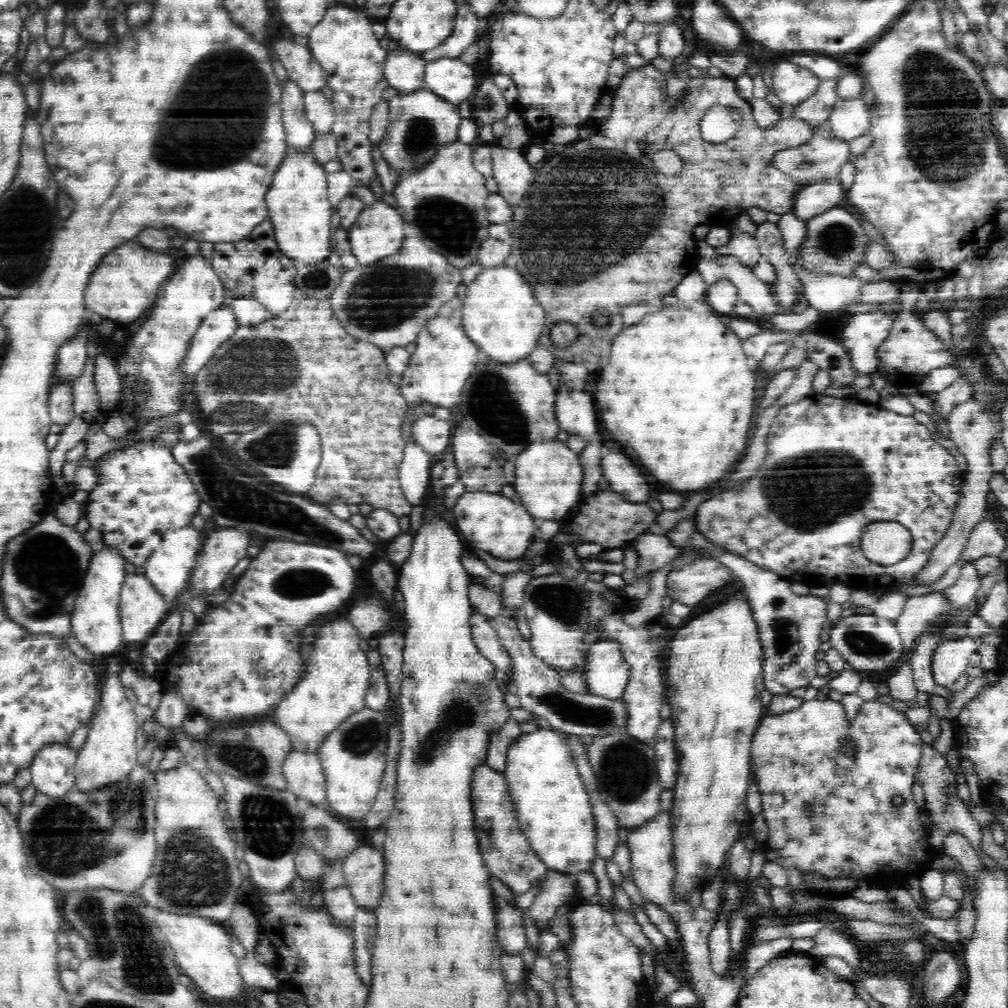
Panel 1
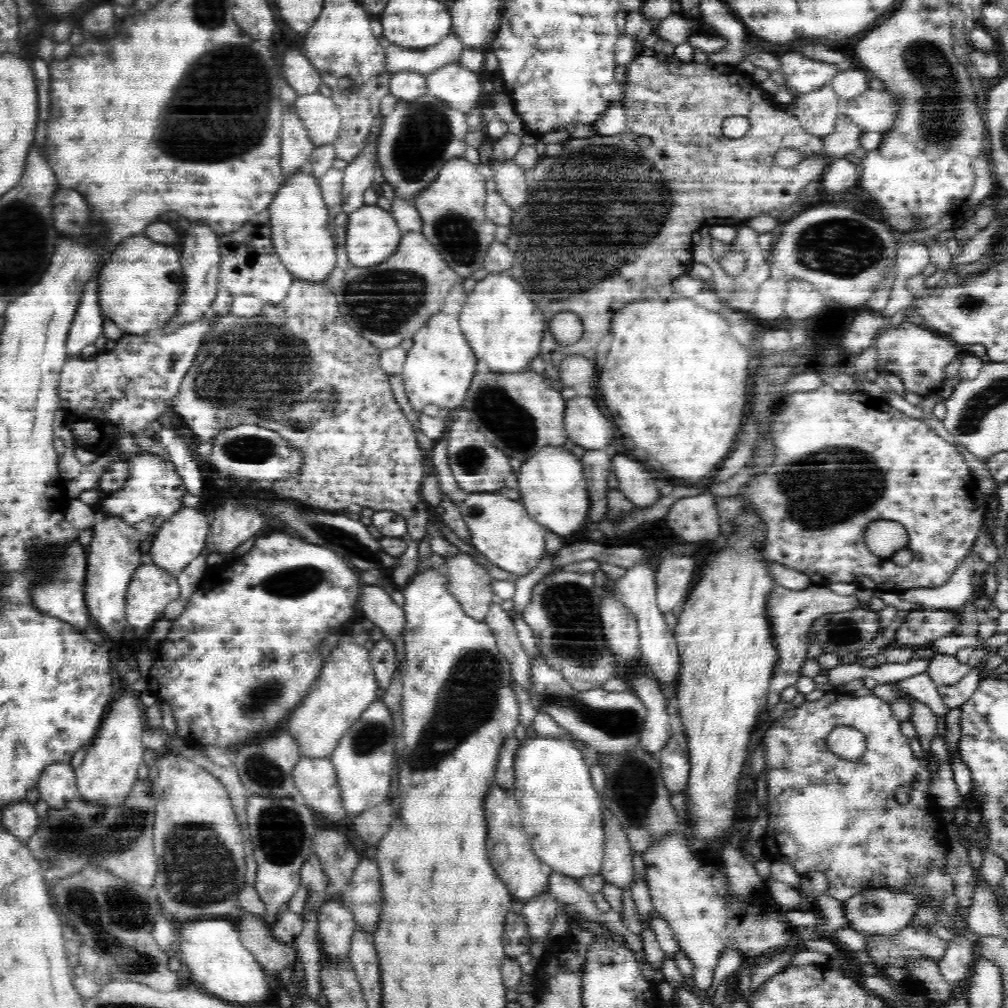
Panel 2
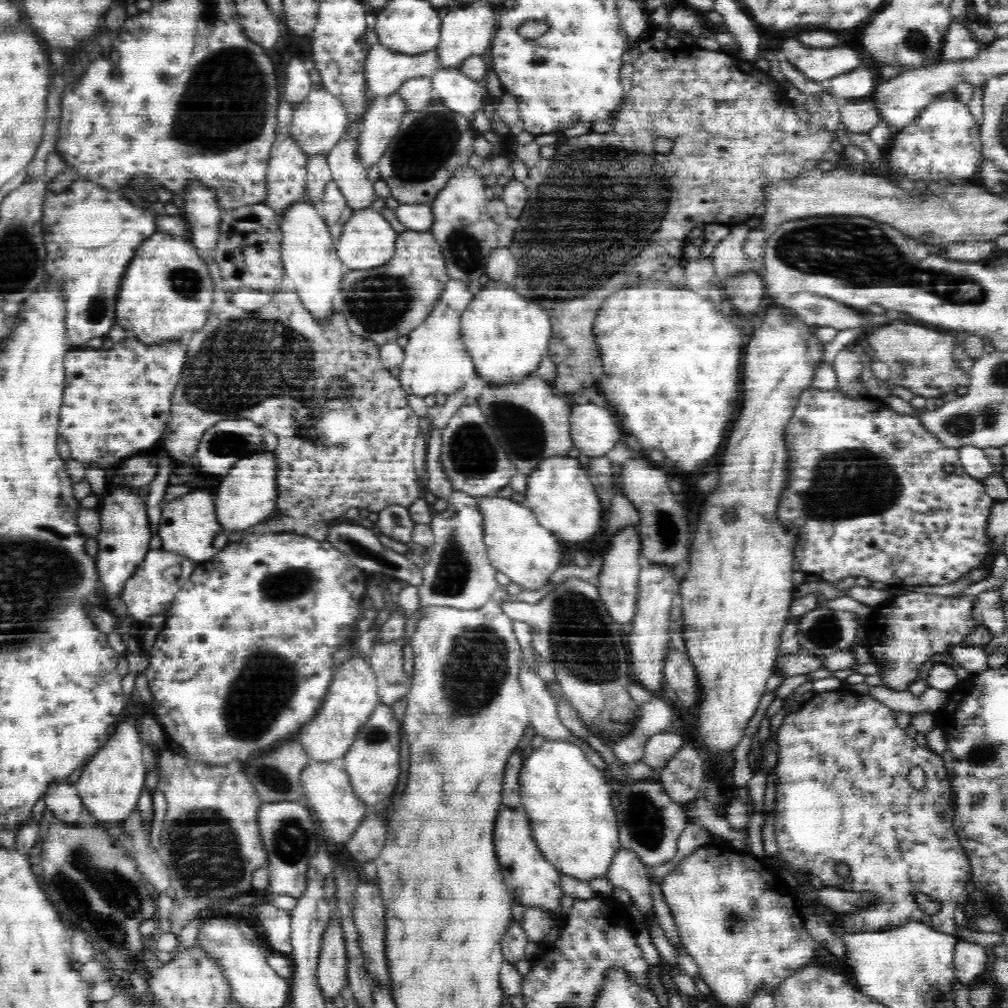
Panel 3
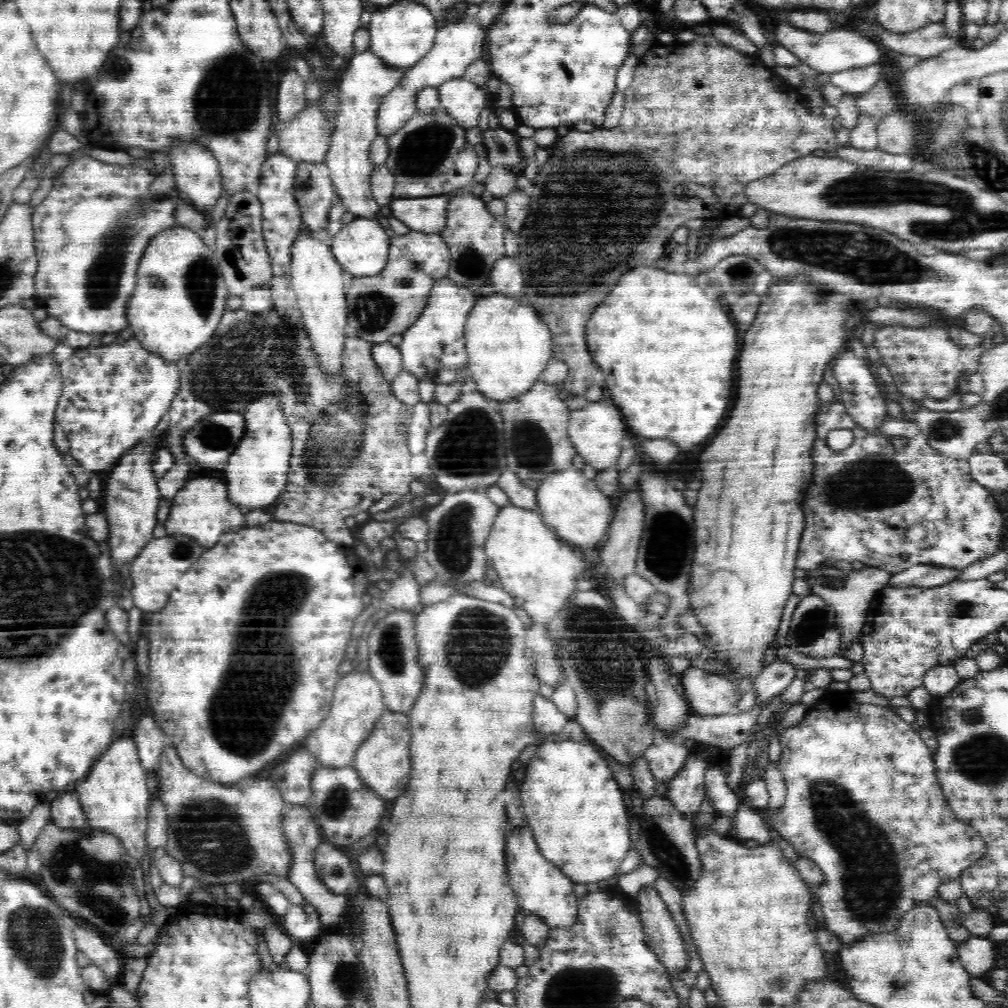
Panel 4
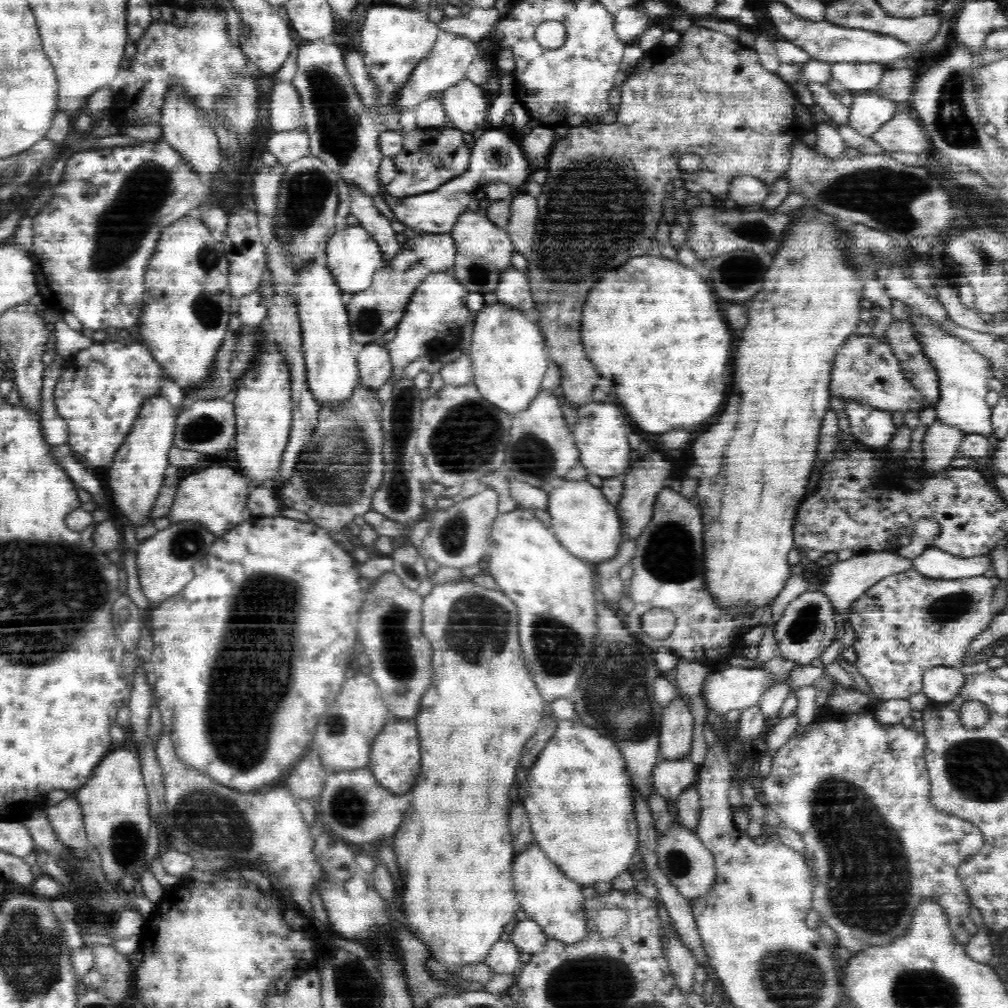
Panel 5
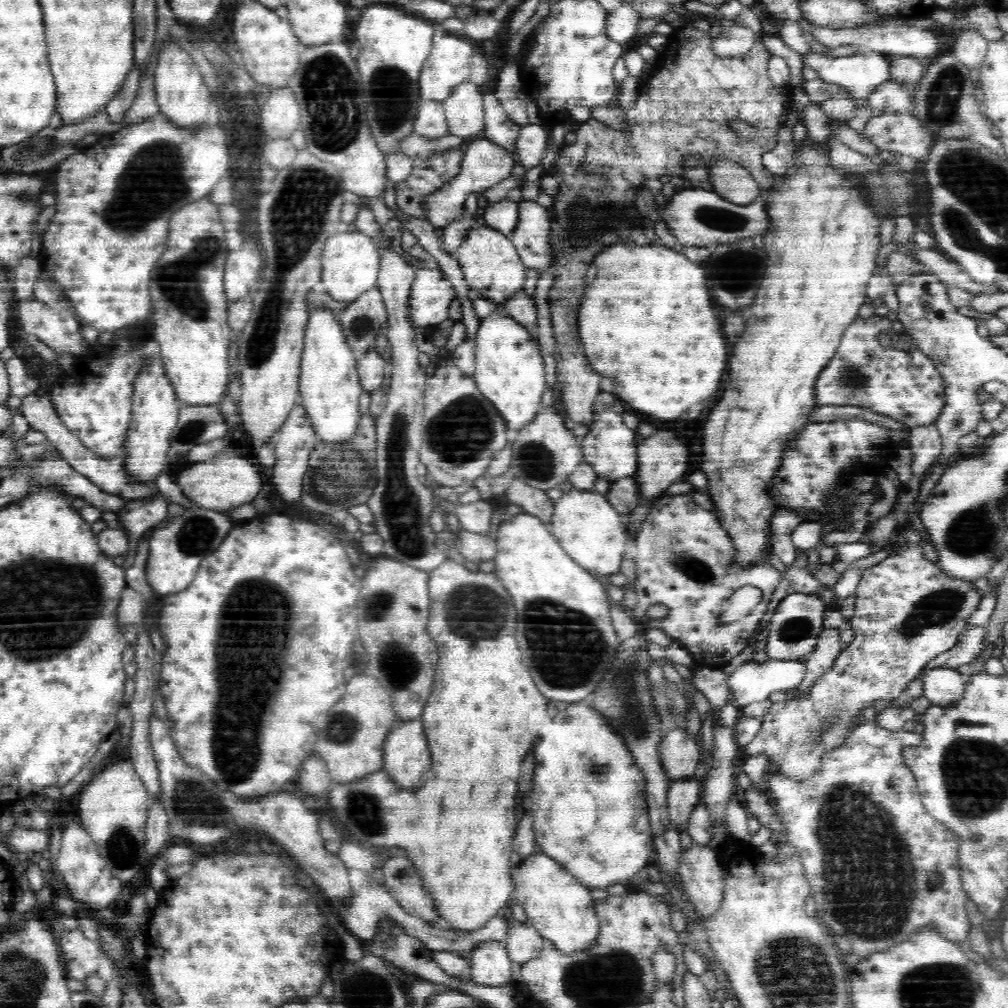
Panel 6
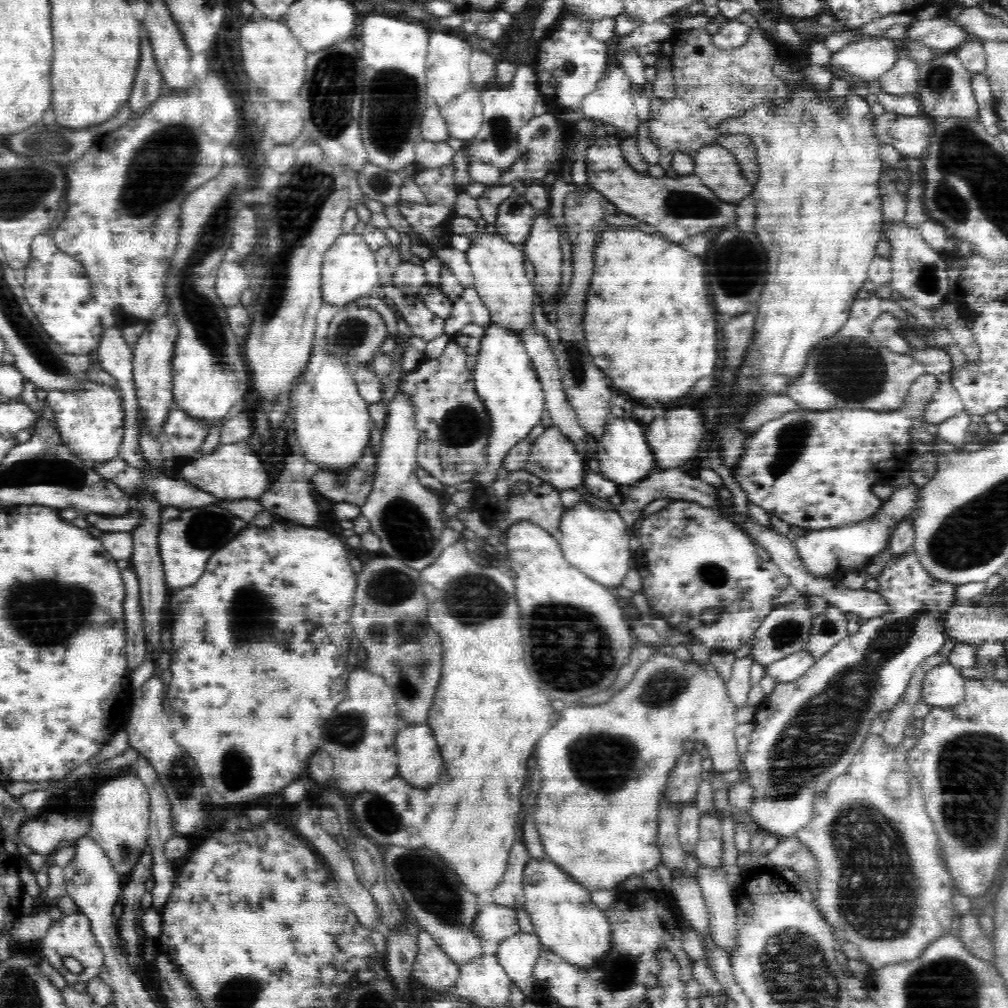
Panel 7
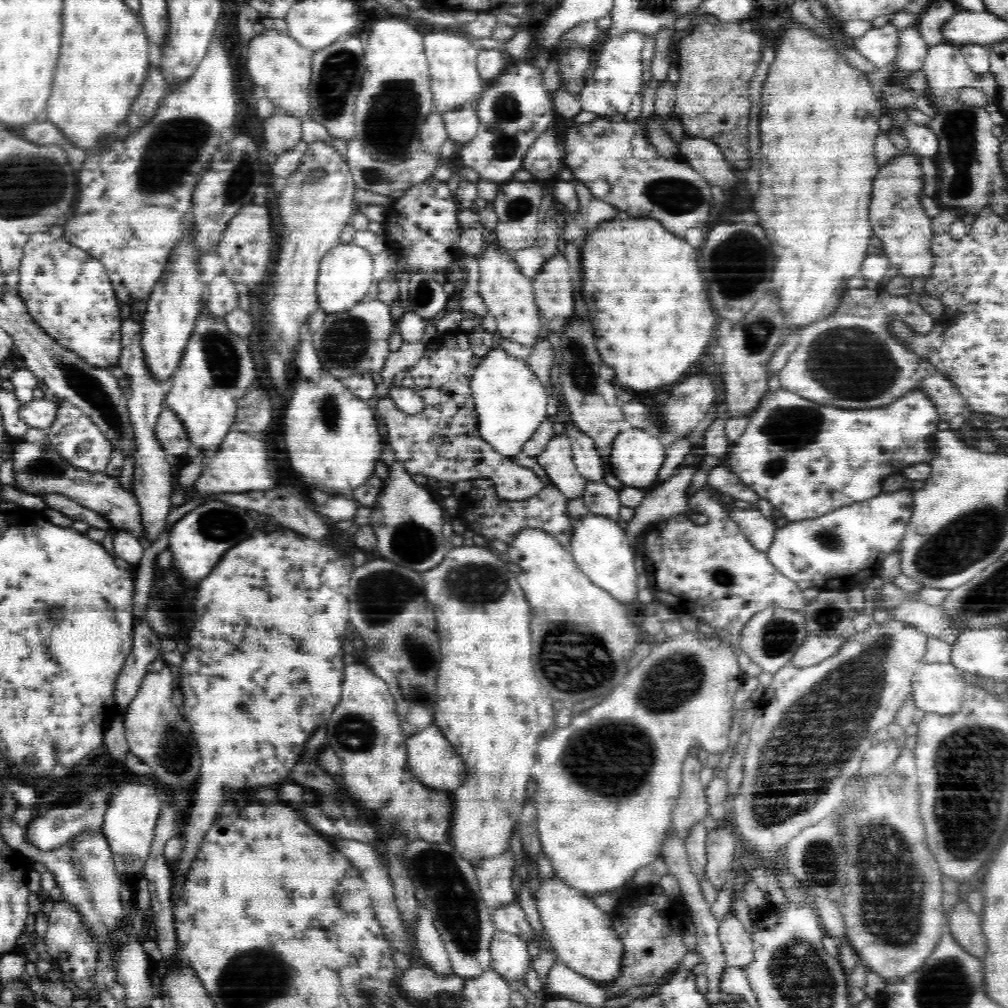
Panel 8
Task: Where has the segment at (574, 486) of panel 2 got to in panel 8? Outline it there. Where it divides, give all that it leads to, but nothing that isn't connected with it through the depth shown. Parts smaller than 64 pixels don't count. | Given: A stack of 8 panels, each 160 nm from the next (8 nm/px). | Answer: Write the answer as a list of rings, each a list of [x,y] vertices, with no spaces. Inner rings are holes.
[[[588,513],[574,521],[571,542],[567,547],[579,569],[596,586],[603,588],[620,603],[628,604],[637,599],[640,591],[637,587],[640,577],[637,576],[634,568],[634,555],[630,544],[626,531],[620,527],[618,521]]]

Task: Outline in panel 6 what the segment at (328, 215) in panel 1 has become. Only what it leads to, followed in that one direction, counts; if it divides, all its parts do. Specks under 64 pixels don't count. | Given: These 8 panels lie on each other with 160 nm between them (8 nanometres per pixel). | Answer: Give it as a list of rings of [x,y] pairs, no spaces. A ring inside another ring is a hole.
[[[326,307],[312,308],[305,328],[298,396],[302,396],[305,414],[320,442],[342,443],[355,436],[361,417],[358,408],[362,391],[354,352],[346,343],[338,314]]]

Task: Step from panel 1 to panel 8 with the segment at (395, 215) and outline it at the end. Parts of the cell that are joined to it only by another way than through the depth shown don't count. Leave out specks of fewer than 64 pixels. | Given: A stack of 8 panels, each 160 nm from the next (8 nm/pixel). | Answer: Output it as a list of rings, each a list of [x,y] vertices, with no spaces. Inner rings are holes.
[[[354,242],[339,243],[324,256],[319,267],[316,296],[320,301],[320,308],[327,314],[350,310],[366,298],[374,280],[373,256],[370,252]]]

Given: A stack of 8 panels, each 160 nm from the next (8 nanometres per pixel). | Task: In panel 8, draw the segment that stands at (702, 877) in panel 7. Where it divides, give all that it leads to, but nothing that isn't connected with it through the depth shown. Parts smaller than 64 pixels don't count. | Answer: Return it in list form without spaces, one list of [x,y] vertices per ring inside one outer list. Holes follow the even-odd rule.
[[[731,911],[719,922],[718,934],[727,966],[747,967],[755,960],[751,935]]]

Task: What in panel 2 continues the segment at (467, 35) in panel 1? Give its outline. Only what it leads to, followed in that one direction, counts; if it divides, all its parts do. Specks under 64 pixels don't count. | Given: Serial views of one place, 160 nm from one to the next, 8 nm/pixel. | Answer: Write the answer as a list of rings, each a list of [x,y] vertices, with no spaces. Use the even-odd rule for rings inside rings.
[[[456,35],[445,36],[438,44],[425,49],[407,49],[398,45],[385,48],[386,67],[390,74],[398,71],[429,72],[447,64],[459,62],[464,45]]]

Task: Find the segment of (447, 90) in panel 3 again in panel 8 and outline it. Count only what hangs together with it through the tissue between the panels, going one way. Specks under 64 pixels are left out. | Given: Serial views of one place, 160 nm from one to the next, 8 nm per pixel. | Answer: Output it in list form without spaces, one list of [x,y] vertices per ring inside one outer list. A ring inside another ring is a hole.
[[[473,103],[444,113],[443,120],[449,139],[454,141],[457,146],[470,143],[472,138],[477,136],[479,117],[476,105]]]

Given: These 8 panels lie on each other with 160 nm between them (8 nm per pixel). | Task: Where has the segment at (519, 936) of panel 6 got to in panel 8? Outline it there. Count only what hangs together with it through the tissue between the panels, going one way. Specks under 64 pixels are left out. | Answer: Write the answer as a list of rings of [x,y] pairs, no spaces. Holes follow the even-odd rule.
[[[494,932],[490,942],[492,969],[502,975],[507,981],[525,982],[524,976],[530,968],[527,942],[518,935],[509,932]]]

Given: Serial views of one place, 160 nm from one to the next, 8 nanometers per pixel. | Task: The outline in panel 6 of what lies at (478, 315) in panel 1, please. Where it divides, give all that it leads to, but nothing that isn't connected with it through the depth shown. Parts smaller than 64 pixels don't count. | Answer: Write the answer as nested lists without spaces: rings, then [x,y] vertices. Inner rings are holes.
[[[501,311],[480,321],[475,336],[472,377],[478,390],[500,413],[511,433],[524,428],[540,411],[542,392],[547,387],[540,345],[530,331]]]

